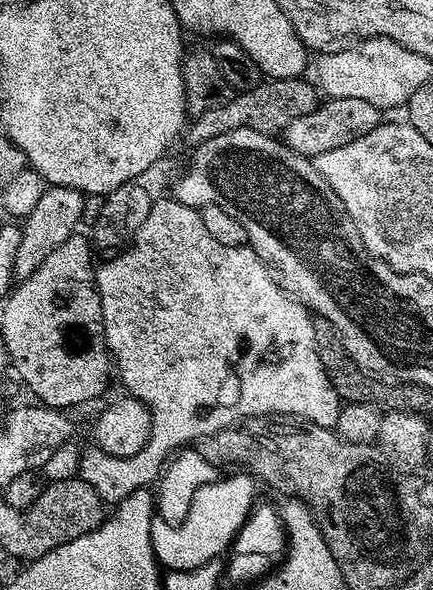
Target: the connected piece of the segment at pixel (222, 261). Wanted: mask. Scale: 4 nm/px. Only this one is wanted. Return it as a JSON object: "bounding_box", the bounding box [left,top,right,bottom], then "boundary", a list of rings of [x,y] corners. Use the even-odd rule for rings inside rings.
{"bounding_box":[79,198,343,506],"boundary":[[[161,198],[156,201],[150,207],[147,218],[141,223],[140,228],[137,230],[136,236],[133,237],[131,243],[124,250],[116,253],[105,265],[98,267],[95,272],[95,279],[97,281],[97,292],[101,296],[101,322],[103,325],[103,339],[107,345],[108,351],[111,353],[112,363],[115,365],[115,372],[121,375],[121,380],[125,383],[125,388],[130,397],[134,400],[140,400],[142,404],[145,404],[149,408],[151,414],[151,434],[149,435],[149,441],[143,446],[143,450],[139,450],[139,454],[134,456],[116,456],[115,454],[107,454],[101,448],[96,446],[87,447],[82,451],[81,454],[81,467],[79,469],[80,479],[87,481],[92,488],[95,490],[95,494],[99,494],[99,498],[109,506],[116,506],[121,501],[126,500],[131,494],[135,494],[135,490],[152,485],[158,479],[159,473],[162,471],[163,465],[176,453],[178,450],[184,449],[186,446],[192,445],[192,440],[204,441],[210,436],[214,436],[217,432],[223,431],[225,428],[232,428],[238,422],[244,421],[246,418],[285,418],[281,416],[298,416],[298,421],[308,422],[309,424],[318,424],[321,428],[333,428],[337,423],[339,414],[343,407],[343,401],[340,396],[337,395],[336,390],[333,388],[333,382],[329,378],[328,372],[326,372],[323,362],[321,361],[322,349],[317,348],[317,332],[313,329],[313,323],[315,323],[314,317],[311,315],[308,308],[303,307],[299,301],[290,298],[288,295],[279,294],[278,289],[275,287],[274,277],[271,275],[267,265],[265,265],[257,255],[254,254],[252,248],[248,246],[223,246],[223,242],[215,242],[215,238],[211,238],[211,234],[207,234],[207,230],[203,226],[203,218],[201,217],[198,209],[192,208],[191,206],[183,206],[179,201],[172,198]],[[273,300],[273,305],[270,306],[269,312],[264,312],[261,309],[261,304],[269,304]]]}

